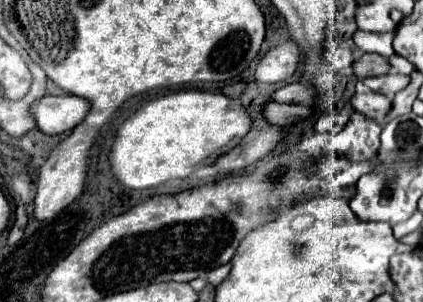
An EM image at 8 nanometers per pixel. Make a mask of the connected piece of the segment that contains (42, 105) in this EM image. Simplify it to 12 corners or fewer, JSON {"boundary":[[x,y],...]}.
{"boundary":[[44,95],[30,109],[46,135],[72,131],[88,113],[74,95]]}

